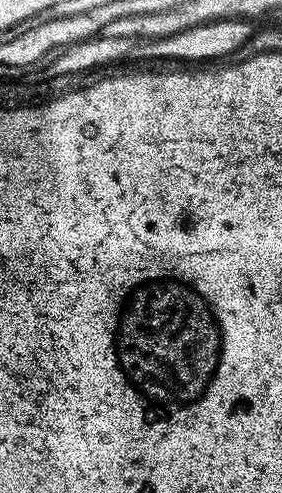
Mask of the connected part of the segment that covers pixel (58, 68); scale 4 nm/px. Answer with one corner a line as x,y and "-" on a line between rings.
217,19
208,20
206,24
192,24
184,32
176,33
175,36
158,38
136,38
136,37
101,37
95,36
83,42
76,42
59,51
54,59
44,70
43,77
53,78
66,75
68,72
93,70
102,68
102,65
116,62
124,58
140,62
142,60
154,59
156,57
176,57
189,62
195,60
210,60
220,56
230,56
236,48
246,43
251,38
254,28
246,20

